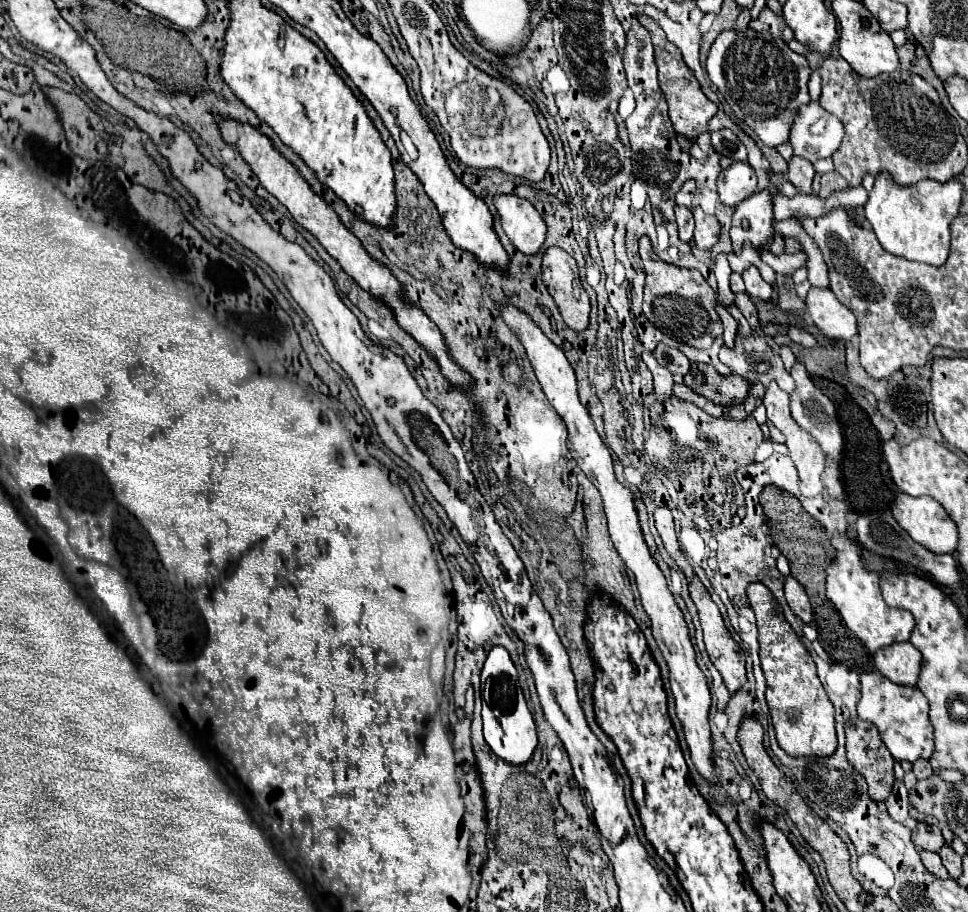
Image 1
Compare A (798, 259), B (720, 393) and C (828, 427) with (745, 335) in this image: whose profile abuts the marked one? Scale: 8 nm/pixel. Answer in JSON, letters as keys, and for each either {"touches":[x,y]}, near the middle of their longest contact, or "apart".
{"A":"apart","B":{"touches":[742,377]},"C":{"touches":[794,381]}}

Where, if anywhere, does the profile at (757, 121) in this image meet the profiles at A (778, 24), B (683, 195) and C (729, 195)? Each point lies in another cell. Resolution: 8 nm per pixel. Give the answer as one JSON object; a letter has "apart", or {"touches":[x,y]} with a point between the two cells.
{"A":{"touches":[769,33]},"B":"apart","C":"apart"}

